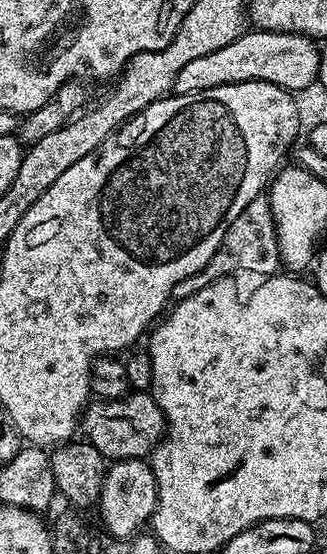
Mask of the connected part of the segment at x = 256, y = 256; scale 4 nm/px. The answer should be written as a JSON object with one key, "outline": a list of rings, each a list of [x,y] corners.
{"outline":[[[261,195],[253,198],[253,202],[249,202],[249,206],[245,206],[245,210],[237,214],[237,218],[233,218],[229,230],[225,230],[225,238],[221,238],[221,246],[217,246],[207,265],[197,274],[177,282],[171,294],[176,301],[180,301],[197,294],[197,290],[209,286],[215,280],[234,277],[234,272],[256,272],[259,278],[266,278],[276,275],[280,268],[277,226],[273,220],[271,201],[266,195]]]}

